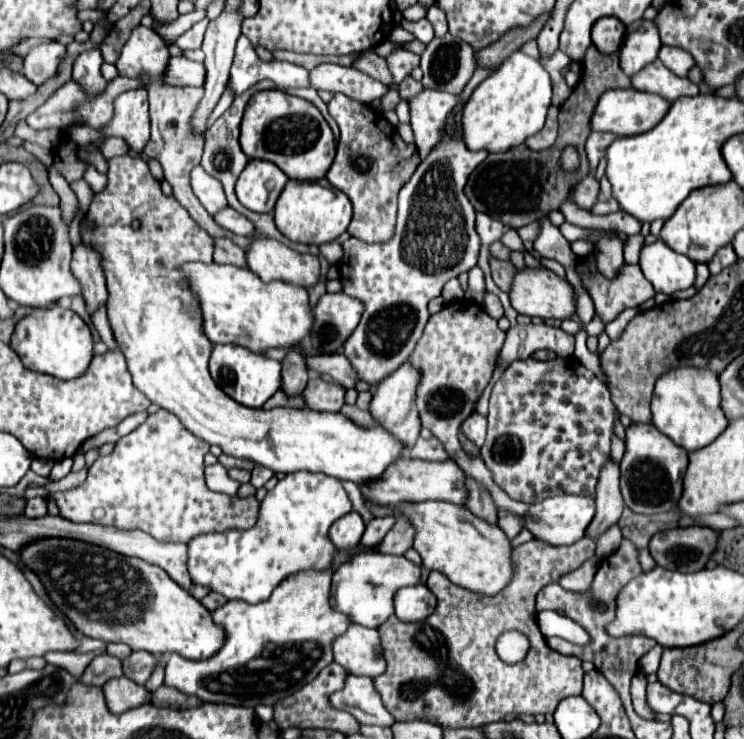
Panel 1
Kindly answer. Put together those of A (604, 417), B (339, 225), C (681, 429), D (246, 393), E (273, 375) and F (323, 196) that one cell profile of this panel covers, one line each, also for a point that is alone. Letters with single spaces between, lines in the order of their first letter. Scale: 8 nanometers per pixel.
A
B F
C
D E

